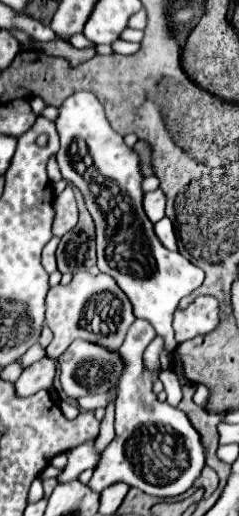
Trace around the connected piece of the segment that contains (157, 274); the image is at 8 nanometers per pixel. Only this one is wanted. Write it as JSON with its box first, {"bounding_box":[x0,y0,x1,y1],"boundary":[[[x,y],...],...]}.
{"bounding_box":[55,93,203,347],"boundary":[[[75,93],[71,95],[61,107],[59,107],[59,117],[55,121],[59,137],[61,137],[61,149],[57,151],[57,163],[61,169],[61,175],[65,181],[73,183],[85,199],[85,205],[95,221],[95,233],[97,233],[97,267],[101,273],[111,275],[117,285],[123,289],[123,293],[129,297],[131,305],[133,305],[133,313],[137,317],[147,319],[157,335],[161,335],[165,339],[167,347],[175,345],[175,337],[173,337],[173,311],[179,305],[179,301],[193,293],[201,283],[203,283],[203,271],[199,267],[195,267],[191,261],[187,261],[181,253],[173,253],[163,249],[163,245],[159,245],[159,239],[155,237],[153,231],[153,223],[147,219],[145,211],[143,211],[143,173],[139,169],[139,155],[129,149],[123,143],[123,137],[119,133],[115,133],[109,125],[109,121],[105,119],[103,113],[103,105],[99,103],[99,99],[93,93]]]}

